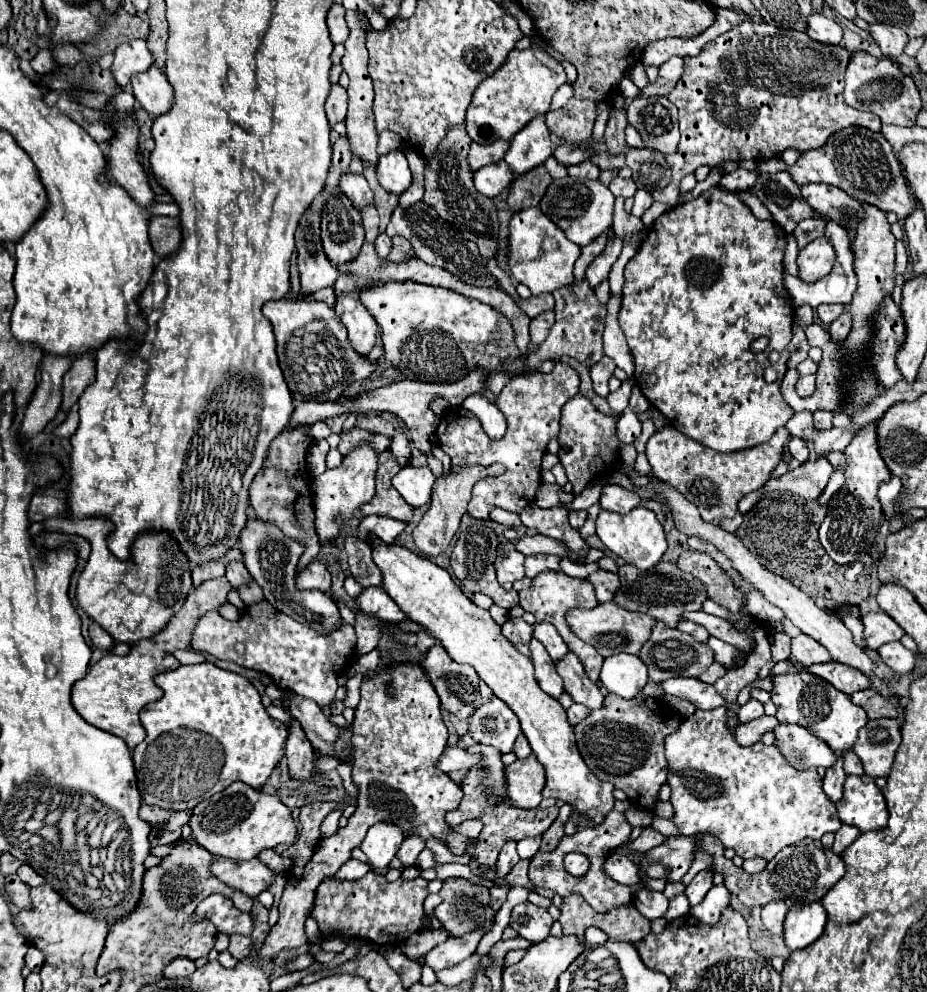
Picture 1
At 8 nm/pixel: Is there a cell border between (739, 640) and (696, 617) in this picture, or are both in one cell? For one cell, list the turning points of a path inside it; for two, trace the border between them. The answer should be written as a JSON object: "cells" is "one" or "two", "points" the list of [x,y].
{"cells":"one","points":[[715,632],[710,626]]}

